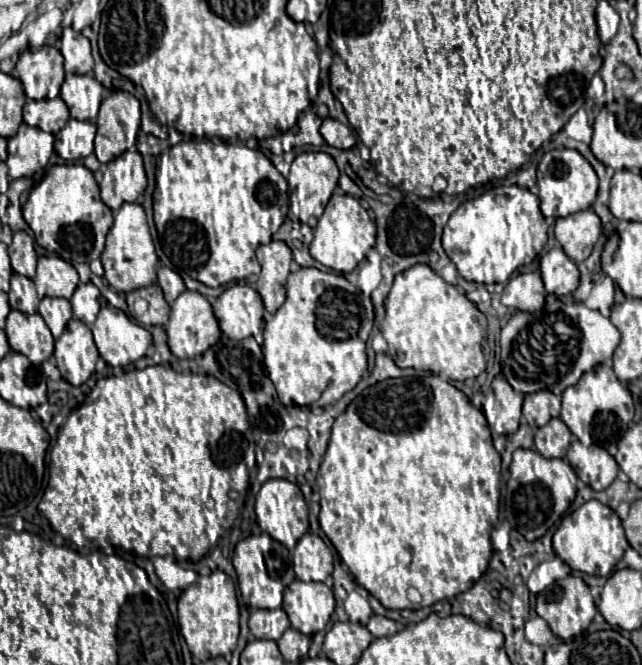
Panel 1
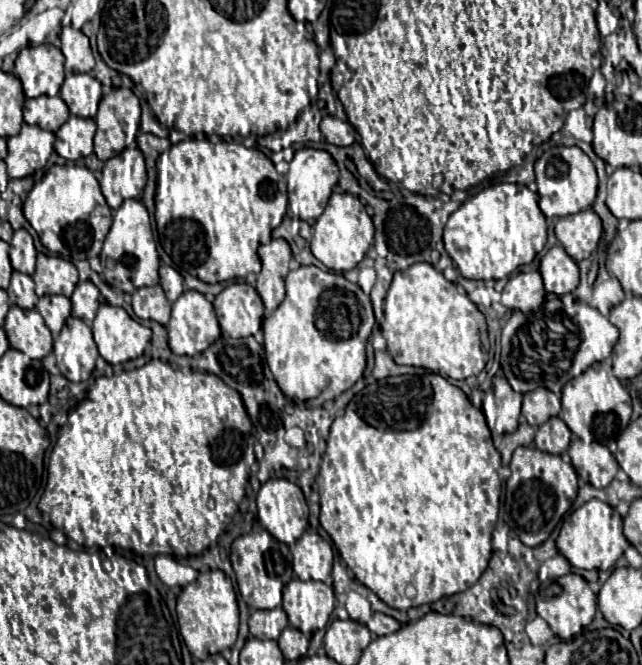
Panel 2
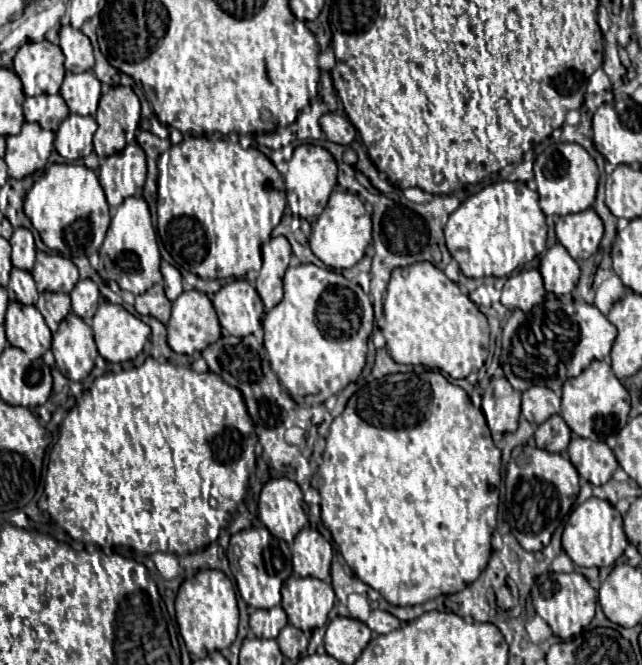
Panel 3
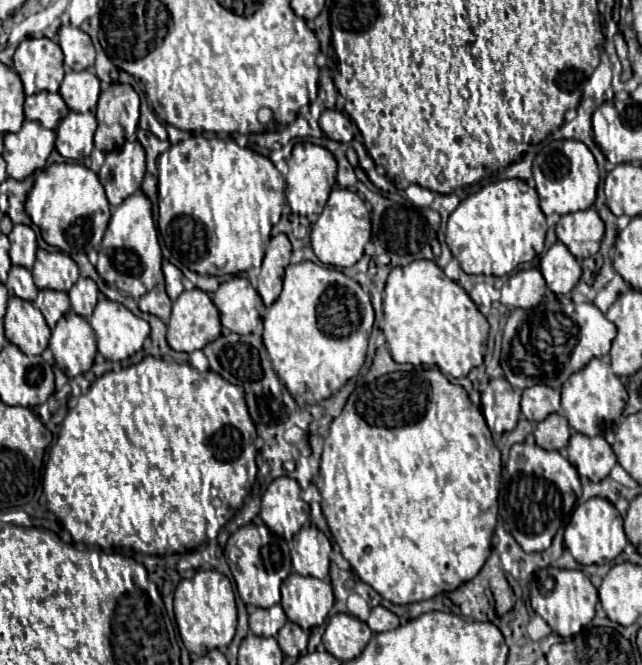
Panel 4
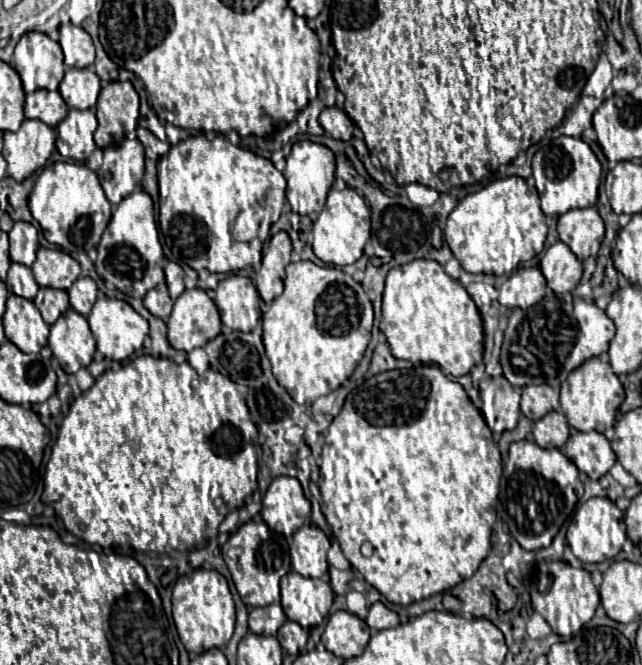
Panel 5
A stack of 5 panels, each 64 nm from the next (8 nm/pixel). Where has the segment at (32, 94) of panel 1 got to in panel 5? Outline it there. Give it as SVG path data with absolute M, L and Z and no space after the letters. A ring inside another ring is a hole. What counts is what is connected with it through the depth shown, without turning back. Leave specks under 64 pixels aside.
M40 32L20 38L14 50L14 68L22 78L26 94L40 88L58 90L66 72L60 44Z

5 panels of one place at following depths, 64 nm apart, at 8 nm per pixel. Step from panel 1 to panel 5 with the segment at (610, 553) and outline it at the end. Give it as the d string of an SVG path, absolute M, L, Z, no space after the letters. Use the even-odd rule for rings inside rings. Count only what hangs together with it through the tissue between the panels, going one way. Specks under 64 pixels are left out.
M590 498L576 508L574 518L566 532L566 540L568 540L568 546L572 548L574 556L578 560L582 560L584 564L610 560L622 550L622 546L626 542L624 514L608 498Z

